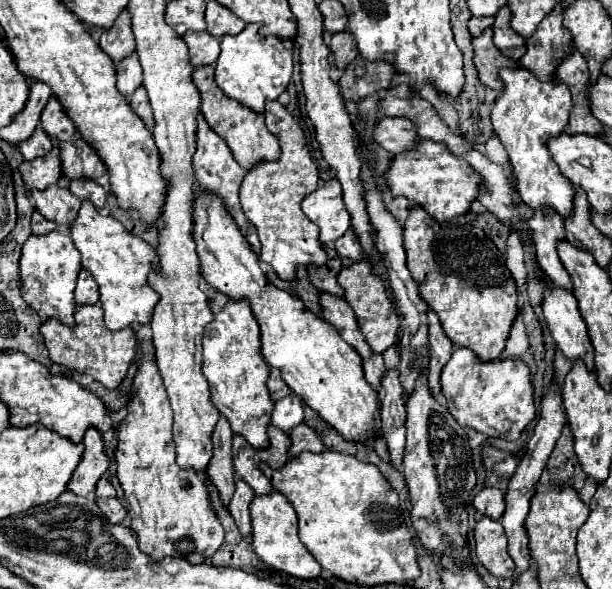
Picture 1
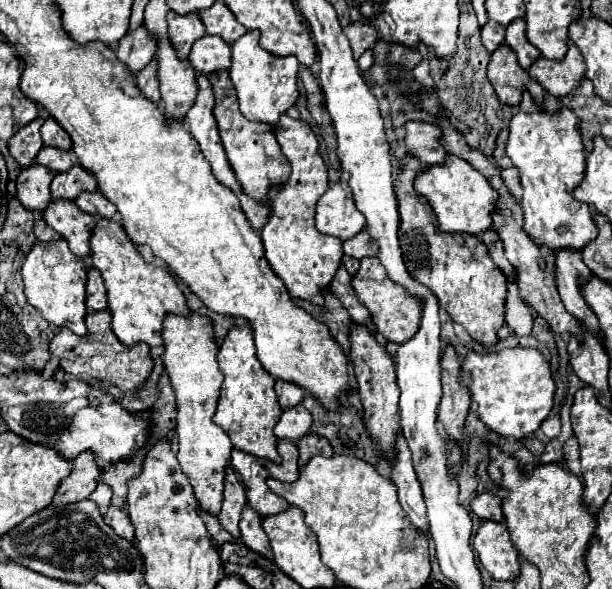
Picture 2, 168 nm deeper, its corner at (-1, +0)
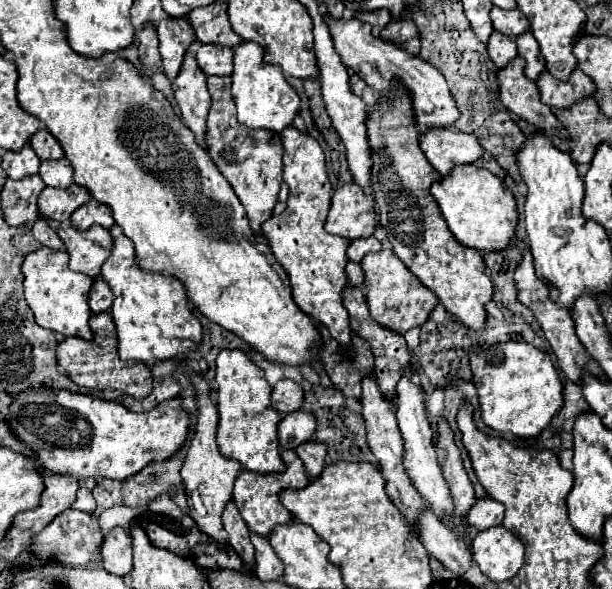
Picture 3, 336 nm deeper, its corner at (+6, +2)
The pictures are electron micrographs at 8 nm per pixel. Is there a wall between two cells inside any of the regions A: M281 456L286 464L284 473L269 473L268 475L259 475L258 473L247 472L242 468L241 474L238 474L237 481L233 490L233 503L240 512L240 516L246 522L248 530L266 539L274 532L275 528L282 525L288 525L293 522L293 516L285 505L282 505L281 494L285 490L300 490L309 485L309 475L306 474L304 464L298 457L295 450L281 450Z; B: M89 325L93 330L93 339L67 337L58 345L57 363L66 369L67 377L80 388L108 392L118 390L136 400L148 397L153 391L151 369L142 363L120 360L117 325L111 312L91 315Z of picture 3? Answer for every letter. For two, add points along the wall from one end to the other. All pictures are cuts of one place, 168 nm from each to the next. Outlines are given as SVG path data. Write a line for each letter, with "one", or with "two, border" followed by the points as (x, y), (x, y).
A: one
B: one

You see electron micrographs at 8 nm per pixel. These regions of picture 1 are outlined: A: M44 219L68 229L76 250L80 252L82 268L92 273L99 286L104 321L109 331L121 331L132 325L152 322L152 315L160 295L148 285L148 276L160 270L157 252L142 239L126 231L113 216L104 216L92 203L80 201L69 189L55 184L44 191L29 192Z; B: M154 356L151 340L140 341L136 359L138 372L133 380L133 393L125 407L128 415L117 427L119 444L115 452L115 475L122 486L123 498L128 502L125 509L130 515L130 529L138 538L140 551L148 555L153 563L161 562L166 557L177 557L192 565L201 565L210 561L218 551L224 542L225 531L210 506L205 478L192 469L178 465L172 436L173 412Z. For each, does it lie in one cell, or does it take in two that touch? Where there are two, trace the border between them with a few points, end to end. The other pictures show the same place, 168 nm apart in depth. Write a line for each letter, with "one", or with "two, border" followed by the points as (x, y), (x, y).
A: two, border (83, 202), (75, 216), (68, 229)
B: one

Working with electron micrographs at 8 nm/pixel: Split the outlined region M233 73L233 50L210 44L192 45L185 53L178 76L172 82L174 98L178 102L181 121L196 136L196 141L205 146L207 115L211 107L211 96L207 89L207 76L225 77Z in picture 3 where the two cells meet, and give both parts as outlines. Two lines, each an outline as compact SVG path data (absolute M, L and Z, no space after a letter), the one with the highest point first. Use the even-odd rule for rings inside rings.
M198 44L196 62L206 76L225 77L233 73L233 50L210 44Z
M196 45L185 53L178 76L172 82L174 98L178 102L181 121L196 136L196 141L205 146L207 115L211 96L207 89L207 76L196 62Z

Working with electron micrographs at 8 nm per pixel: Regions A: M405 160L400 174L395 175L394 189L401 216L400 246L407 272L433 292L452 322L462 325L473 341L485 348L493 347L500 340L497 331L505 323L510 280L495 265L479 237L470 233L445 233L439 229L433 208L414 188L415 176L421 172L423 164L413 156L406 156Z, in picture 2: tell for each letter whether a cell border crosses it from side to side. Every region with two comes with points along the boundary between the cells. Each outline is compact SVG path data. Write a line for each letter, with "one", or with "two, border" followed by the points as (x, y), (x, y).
A: one

